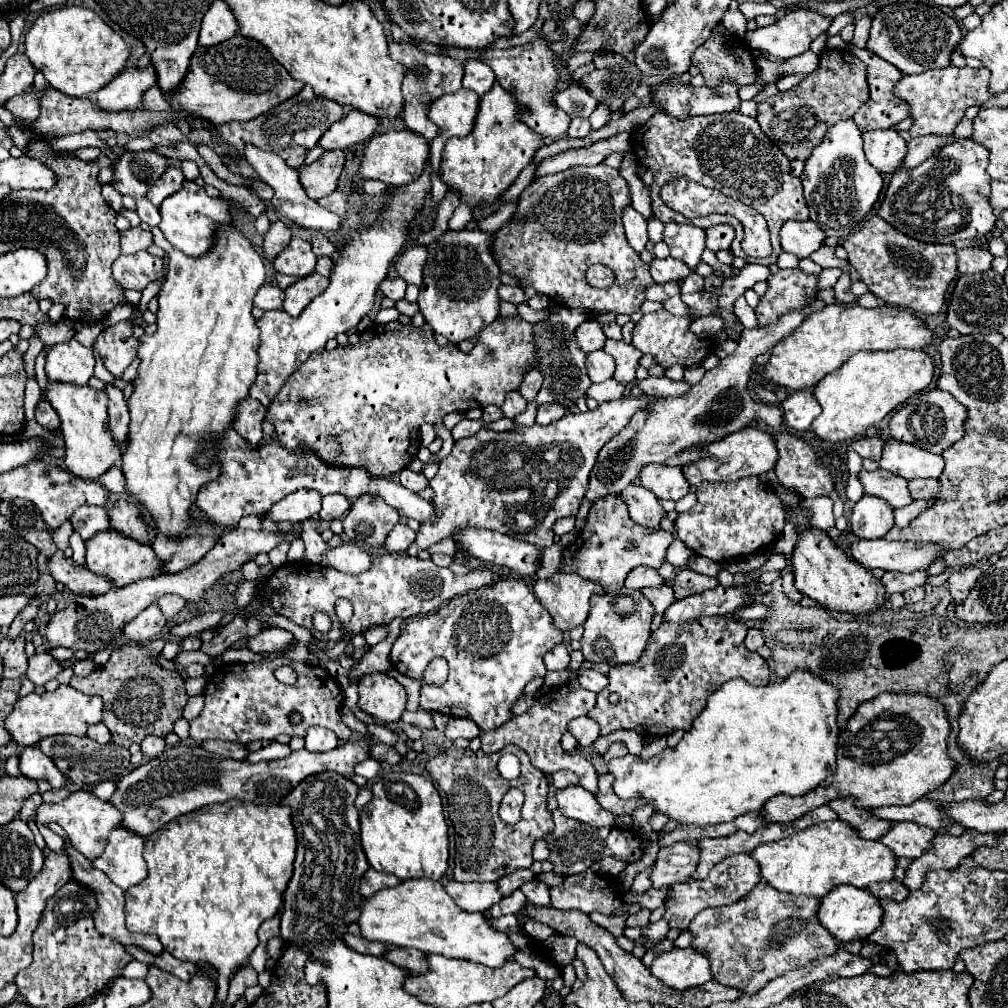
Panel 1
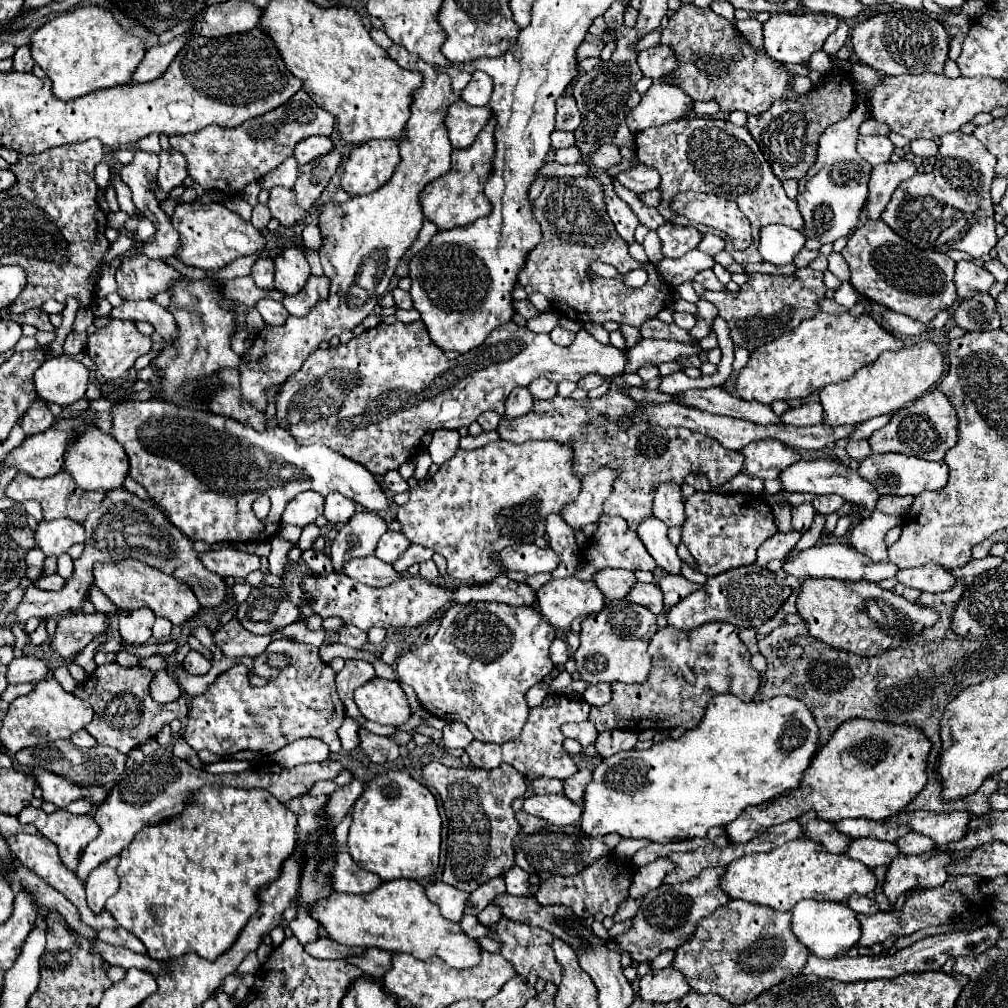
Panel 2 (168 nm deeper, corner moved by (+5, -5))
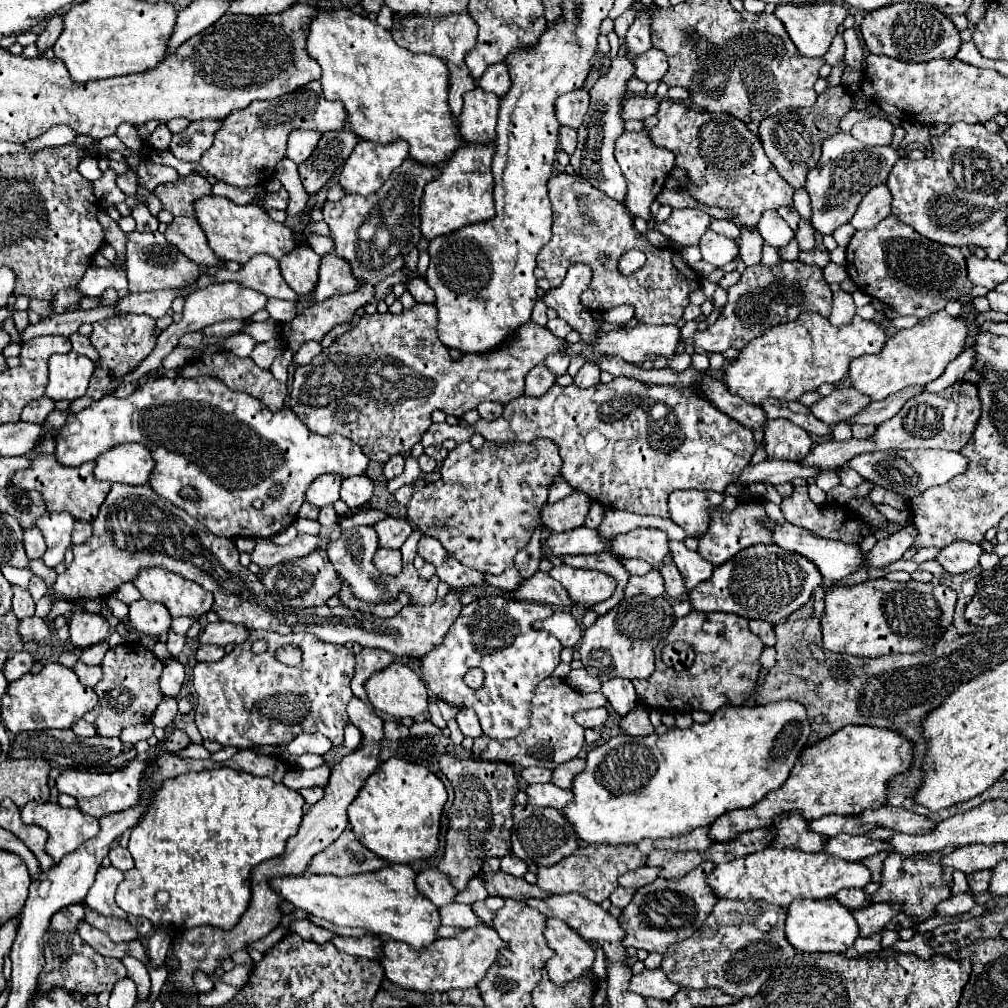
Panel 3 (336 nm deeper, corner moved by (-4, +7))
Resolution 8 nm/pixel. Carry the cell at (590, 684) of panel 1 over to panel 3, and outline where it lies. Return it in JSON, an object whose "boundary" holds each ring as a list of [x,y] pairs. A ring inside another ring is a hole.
{"boundary":[[[614,677],[610,681],[604,681],[600,691],[606,695],[606,699],[614,707],[614,711],[620,715],[626,715],[628,711],[632,711],[638,705],[632,681],[626,681],[622,677]]]}

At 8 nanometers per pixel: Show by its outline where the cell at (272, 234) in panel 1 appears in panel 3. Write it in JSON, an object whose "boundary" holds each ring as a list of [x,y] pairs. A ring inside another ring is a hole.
{"boundary":[[[266,255],[252,257],[240,271],[230,273],[230,271],[218,271],[216,281],[236,281],[244,287],[256,289],[264,293],[266,297],[278,297],[278,299],[288,299],[288,301],[298,301],[298,295],[286,285],[284,277],[280,275],[278,261]]]}

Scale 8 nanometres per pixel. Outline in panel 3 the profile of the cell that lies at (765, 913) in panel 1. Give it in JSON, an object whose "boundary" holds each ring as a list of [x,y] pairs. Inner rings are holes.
{"boundary":[[[718,901],[714,911],[710,913],[710,917],[702,923],[702,927],[698,929],[698,933],[694,933],[692,937],[688,937],[686,941],[680,941],[678,945],[670,945],[670,949],[664,953],[662,959],[662,971],[670,977],[670,981],[688,987],[688,989],[704,989],[704,987],[718,987],[724,993],[742,999],[742,997],[752,997],[754,993],[760,991],[762,983],[770,977],[770,973],[788,957],[794,957],[798,951],[786,941],[786,933],[784,933],[784,921],[786,921],[786,911],[780,909],[778,911],[778,923],[768,929],[768,931],[760,931],[754,927],[754,919],[758,915],[762,915],[762,911],[766,911],[766,903],[752,903],[752,901]]]}

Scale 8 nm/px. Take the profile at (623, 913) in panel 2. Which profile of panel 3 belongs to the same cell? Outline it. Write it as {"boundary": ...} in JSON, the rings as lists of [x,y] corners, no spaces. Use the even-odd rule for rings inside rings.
{"boundary":[[[618,887],[612,895],[610,895],[610,901],[612,901],[612,905],[616,905],[616,907],[620,907],[620,909],[624,909],[630,901],[632,901],[632,897],[634,897],[634,893],[636,893],[636,889],[626,889],[626,887]]]}

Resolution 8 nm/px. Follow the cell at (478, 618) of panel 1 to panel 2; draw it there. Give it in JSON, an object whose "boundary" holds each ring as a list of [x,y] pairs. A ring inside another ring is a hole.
{"boundary":[[[483,601],[467,605],[457,603],[443,613],[441,627],[433,639],[417,651],[401,653],[395,671],[401,683],[413,687],[421,707],[431,715],[443,721],[465,723],[479,741],[507,743],[521,733],[529,717],[529,705],[525,701],[527,689],[543,681],[553,671],[553,663],[549,659],[549,645],[553,639],[553,625],[549,625],[535,607],[511,607]]]}

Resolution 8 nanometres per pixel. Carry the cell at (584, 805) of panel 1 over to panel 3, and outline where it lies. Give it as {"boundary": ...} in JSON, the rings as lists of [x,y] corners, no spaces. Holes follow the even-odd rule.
{"boundary":[[[544,783],[544,785],[528,785],[526,789],[528,795],[528,803],[530,805],[540,805],[540,807],[554,807],[558,811],[562,811],[566,805],[570,805],[570,801],[574,799],[574,795],[570,793],[570,789],[560,789],[554,783]]]}

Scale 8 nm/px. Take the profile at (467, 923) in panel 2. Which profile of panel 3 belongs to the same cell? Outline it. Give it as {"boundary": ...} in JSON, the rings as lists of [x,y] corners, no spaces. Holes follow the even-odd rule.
{"boundary":[[[450,903],[446,907],[440,907],[442,925],[460,925],[460,927],[476,927],[482,921],[478,921],[478,915],[472,911],[472,905],[460,905]]]}

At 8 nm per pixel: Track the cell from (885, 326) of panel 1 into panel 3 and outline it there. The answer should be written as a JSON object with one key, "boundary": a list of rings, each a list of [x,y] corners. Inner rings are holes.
{"boundary":[[[800,313],[798,319],[770,329],[766,335],[750,341],[740,351],[738,359],[726,367],[730,393],[740,395],[744,401],[760,405],[766,397],[780,401],[796,401],[802,393],[816,391],[822,383],[838,383],[846,373],[852,357],[878,353],[888,335],[876,321],[866,321],[860,315],[848,325],[836,327],[820,313]]]}

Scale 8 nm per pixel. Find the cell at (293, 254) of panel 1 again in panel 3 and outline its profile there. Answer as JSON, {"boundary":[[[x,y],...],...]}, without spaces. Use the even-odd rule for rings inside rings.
{"boundary":[[[300,243],[280,261],[282,277],[298,295],[306,295],[314,289],[318,281],[318,267],[320,255],[314,253],[314,249],[306,243]]]}

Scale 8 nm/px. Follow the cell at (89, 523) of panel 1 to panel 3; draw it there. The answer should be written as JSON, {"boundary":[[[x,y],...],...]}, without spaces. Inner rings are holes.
{"boundary":[[[46,513],[38,519],[36,527],[42,531],[48,545],[42,561],[48,567],[56,567],[64,561],[68,547],[72,547],[74,523],[76,519],[70,517],[70,513]]]}

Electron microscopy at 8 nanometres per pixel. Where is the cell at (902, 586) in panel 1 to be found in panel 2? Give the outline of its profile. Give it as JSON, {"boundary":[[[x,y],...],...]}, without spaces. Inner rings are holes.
{"boundary":[[[923,565],[917,569],[901,569],[897,573],[899,583],[903,583],[905,587],[915,587],[921,591],[929,591],[929,593],[941,593],[951,589],[957,583],[957,577],[951,573],[951,569],[945,569],[941,565]]]}

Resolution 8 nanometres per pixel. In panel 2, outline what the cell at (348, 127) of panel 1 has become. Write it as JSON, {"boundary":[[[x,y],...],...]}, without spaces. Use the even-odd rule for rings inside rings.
{"boundary":[[[307,137],[305,141],[299,141],[295,145],[293,157],[297,159],[297,165],[305,165],[323,153],[329,153],[331,149],[333,149],[333,141],[329,137]]]}

